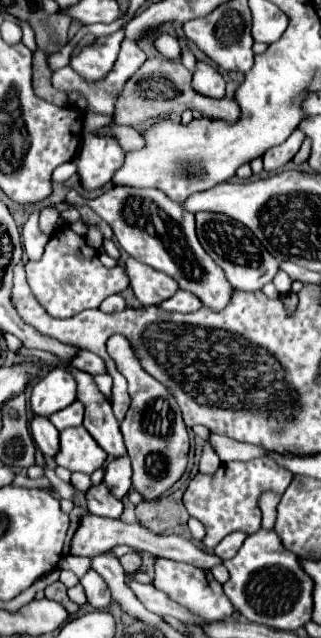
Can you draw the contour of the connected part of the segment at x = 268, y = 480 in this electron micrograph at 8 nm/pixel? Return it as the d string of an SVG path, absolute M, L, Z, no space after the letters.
M267 456L249 462L221 464L219 470L211 476L197 474L189 484L189 492L185 492L183 502L189 508L189 514L205 526L205 548L213 552L213 548L233 530L243 530L247 534L257 532L257 528L261 528L261 510L257 506L259 494L263 490L283 494L291 478L293 472L279 466L273 458Z

